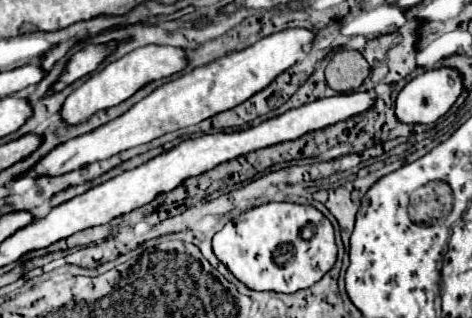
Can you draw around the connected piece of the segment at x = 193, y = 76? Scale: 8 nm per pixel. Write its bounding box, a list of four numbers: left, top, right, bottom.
[33,27,315,173]

